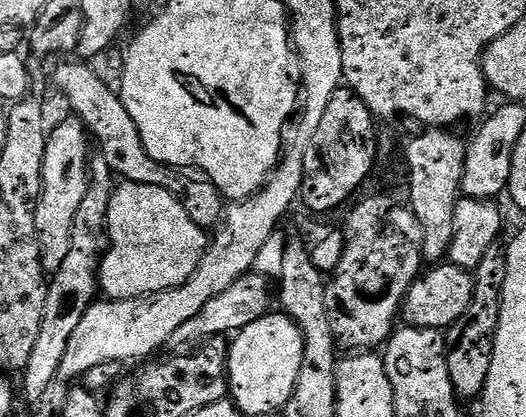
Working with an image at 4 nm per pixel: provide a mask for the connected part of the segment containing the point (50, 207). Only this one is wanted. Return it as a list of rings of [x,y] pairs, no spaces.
[[[67,117],[51,128],[46,141],[46,157],[42,157],[42,201],[36,210],[38,241],[45,272],[62,269],[62,261],[70,253],[70,237],[74,233],[74,217],[88,188],[88,161],[90,136],[88,128],[78,117]]]

